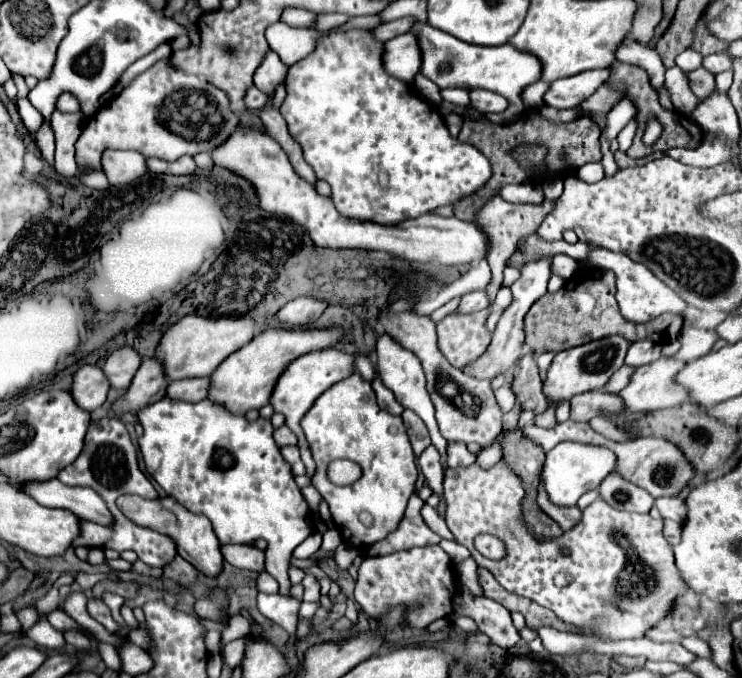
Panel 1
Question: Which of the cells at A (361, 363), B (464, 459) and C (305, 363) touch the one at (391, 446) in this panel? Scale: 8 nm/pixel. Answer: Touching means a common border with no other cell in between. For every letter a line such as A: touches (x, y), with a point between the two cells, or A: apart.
A: touches (362, 376)
B: apart
C: touches (307, 411)

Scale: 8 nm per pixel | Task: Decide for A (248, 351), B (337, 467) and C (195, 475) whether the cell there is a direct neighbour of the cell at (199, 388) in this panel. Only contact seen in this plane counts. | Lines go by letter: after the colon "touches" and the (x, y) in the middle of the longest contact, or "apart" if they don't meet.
A: touches (208, 388)
B: apart
C: touches (184, 400)

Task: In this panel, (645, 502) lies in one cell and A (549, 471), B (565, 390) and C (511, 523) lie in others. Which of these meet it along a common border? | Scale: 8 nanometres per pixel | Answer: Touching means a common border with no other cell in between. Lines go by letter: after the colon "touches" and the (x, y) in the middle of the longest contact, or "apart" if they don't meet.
A: touches (603, 479)
B: apart
C: touches (621, 510)

